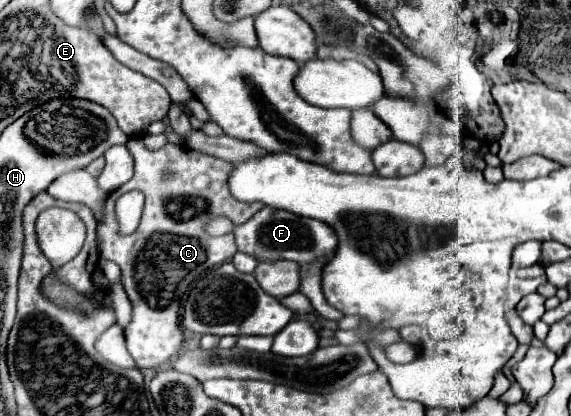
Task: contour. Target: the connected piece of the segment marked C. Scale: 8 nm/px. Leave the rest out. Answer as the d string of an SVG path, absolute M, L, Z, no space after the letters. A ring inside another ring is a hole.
M130 138L126 142L130 154L134 156L134 176L130 182L114 190L106 202L106 218L98 224L98 250L106 260L116 262L122 268L122 286L132 302L132 322L126 326L126 348L130 356L136 362L136 368L158 368L160 364L168 362L172 356L176 356L184 342L184 332L178 326L180 324L180 304L182 296L186 294L188 286L194 278L200 276L200 272L220 266L222 262L230 260L236 254L234 234L224 236L210 236L206 232L206 224L212 218L224 216L234 226L248 222L258 210L264 208L260 202L240 202L232 198L228 190L228 176L232 172L232 164L224 162L220 158L212 158L202 152L192 152L190 148L184 148L180 144L166 144L160 150L148 150L142 142L142 138ZM128 190L140 190L146 196L144 212L140 226L134 234L118 234L118 220L116 220L116 200L128 192Z

